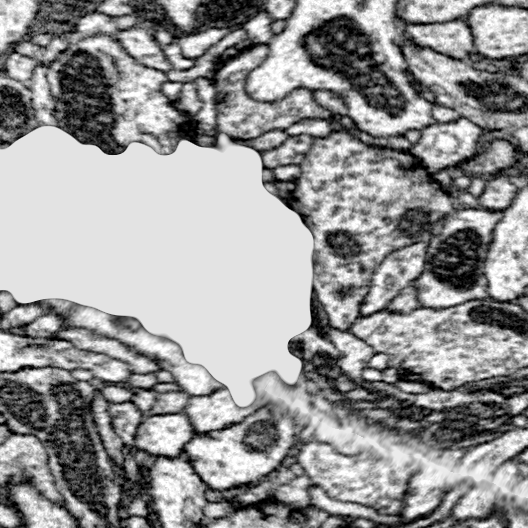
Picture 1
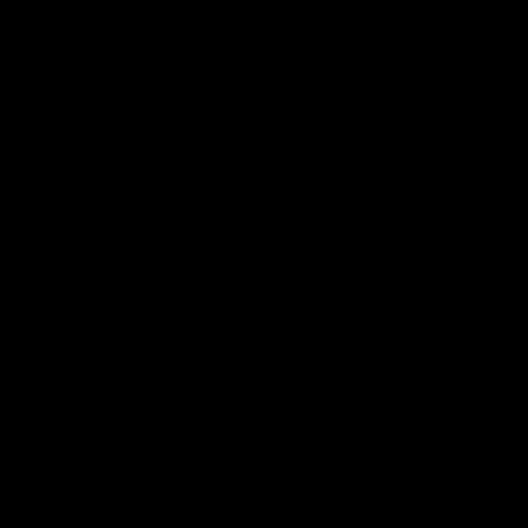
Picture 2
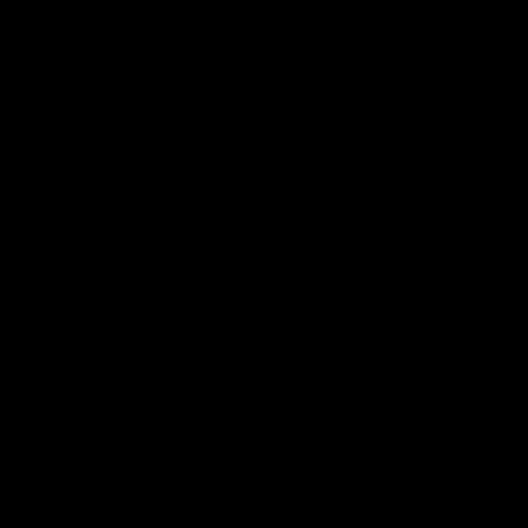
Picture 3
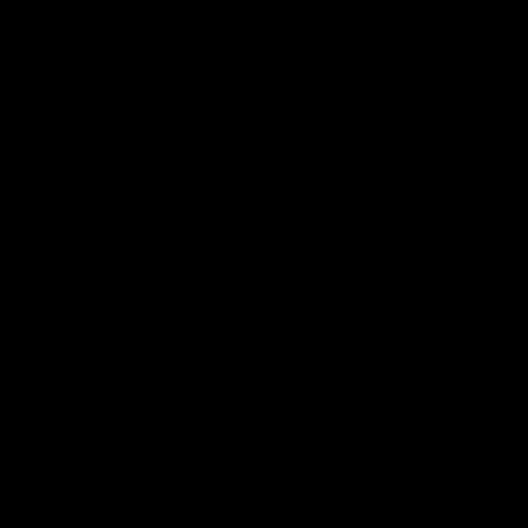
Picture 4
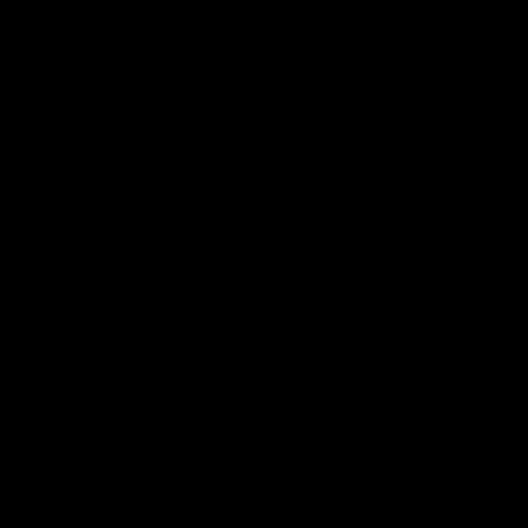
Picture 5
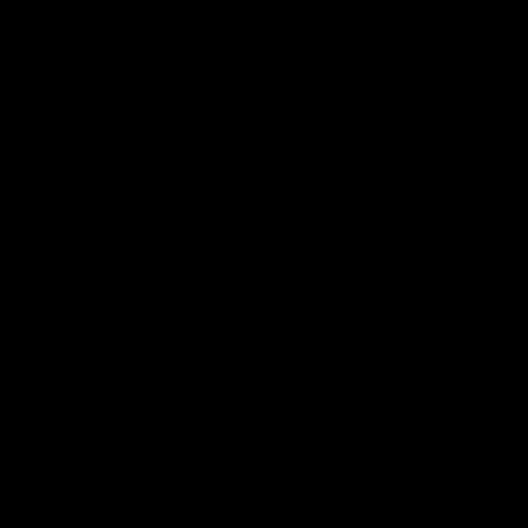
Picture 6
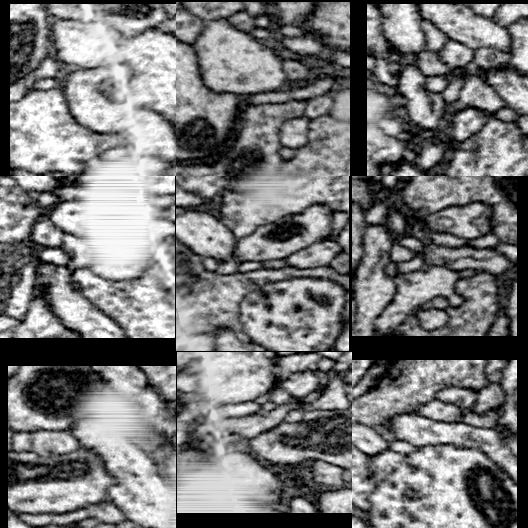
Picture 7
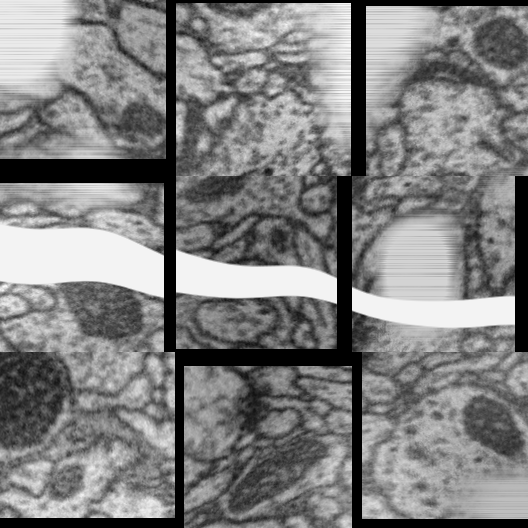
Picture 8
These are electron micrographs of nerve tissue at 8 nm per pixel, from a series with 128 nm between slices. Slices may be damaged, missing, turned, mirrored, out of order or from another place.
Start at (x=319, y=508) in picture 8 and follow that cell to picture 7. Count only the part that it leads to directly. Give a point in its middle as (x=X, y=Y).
(x=326, y=475)

